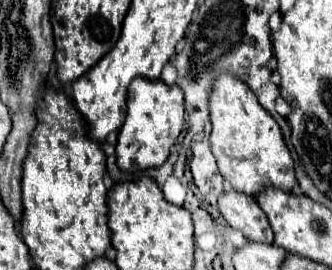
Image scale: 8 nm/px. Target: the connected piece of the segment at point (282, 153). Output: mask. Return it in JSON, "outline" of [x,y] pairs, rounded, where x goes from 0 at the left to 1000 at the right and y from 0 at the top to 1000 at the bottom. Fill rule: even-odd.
{"outline":[[[663,274],[651,289],[633,348],[633,437],[639,570],[657,593],[663,644],[699,681],[705,704],[759,733],[813,689],[880,711],[880,689],[892,689],[886,600],[849,519],[843,467],[783,393],[735,304],[717,304],[717,289],[693,274]]]}

